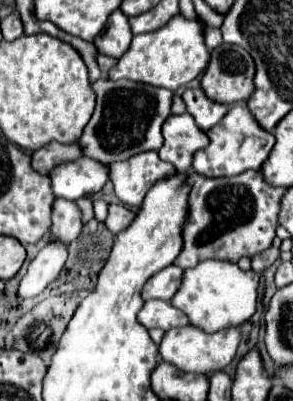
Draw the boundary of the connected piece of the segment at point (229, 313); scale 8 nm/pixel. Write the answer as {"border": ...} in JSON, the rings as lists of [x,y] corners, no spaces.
{"border":[[[208,259],[184,273],[178,295],[172,297],[174,307],[184,311],[190,323],[204,333],[216,333],[228,327],[240,327],[256,313],[258,303],[258,279],[256,271],[242,271],[232,261]]]}

